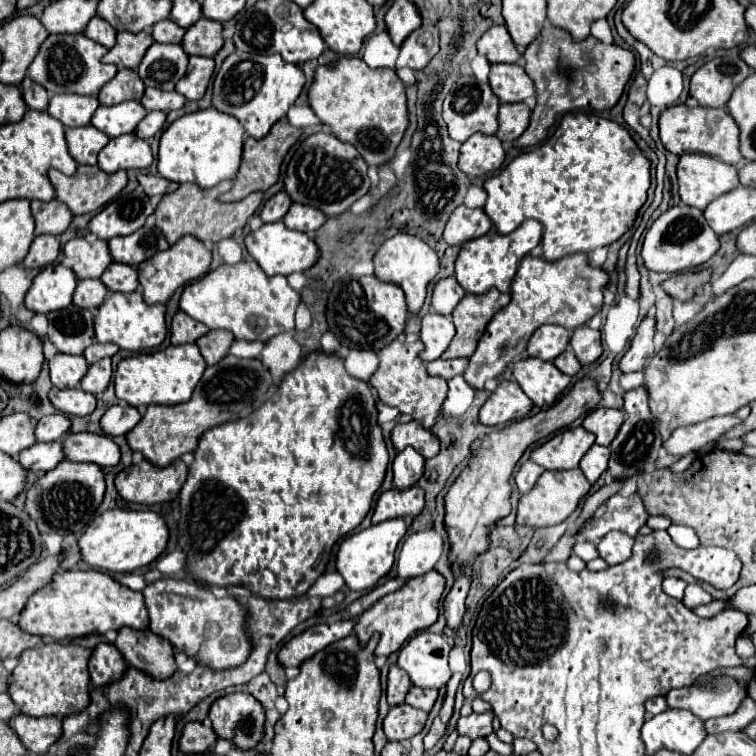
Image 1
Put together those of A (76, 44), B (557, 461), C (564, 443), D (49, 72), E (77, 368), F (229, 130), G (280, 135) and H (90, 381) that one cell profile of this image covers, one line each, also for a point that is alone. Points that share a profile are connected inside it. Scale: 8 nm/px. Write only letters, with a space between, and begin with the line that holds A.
A D
B C
E
F
G
H

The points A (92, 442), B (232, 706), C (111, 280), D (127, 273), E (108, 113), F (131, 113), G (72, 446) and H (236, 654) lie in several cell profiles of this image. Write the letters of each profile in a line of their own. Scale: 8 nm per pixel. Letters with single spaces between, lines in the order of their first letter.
A G
B
C D
E F
H

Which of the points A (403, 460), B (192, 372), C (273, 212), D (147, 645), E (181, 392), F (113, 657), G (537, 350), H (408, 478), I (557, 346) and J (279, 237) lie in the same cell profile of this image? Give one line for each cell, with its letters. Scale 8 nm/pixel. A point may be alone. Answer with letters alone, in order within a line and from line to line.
A H
B E
C
D
F
G I
J

